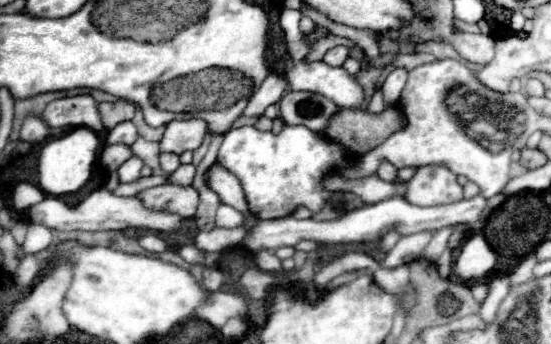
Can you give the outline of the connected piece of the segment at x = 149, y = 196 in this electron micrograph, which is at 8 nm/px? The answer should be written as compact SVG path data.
M171 184L155 186L143 192L137 192L135 198L141 200L145 208L173 212L183 218L193 218L199 204L199 192L193 186L187 186L187 188L171 186Z

